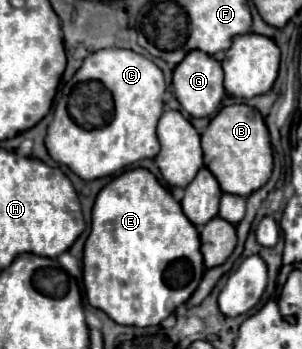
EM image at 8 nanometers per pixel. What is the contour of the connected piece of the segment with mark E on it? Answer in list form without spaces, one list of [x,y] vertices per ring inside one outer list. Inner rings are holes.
[[[132,168],[110,180],[96,196],[92,208],[92,228],[84,246],[84,286],[88,302],[124,326],[158,326],[178,306],[186,304],[200,278],[204,260],[200,254],[200,234],[184,216],[180,202],[174,200],[158,178],[146,168]]]

